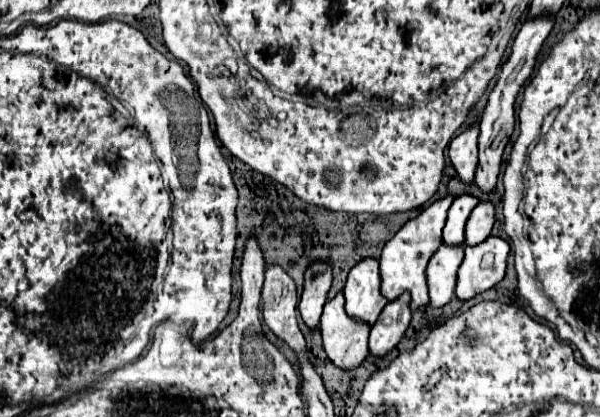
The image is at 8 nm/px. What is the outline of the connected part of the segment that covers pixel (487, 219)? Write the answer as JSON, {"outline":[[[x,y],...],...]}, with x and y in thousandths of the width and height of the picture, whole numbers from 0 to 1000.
{"outline":[[[805,482],[798,487],[788,506],[785,520],[778,530],[775,544],[775,583],[778,588],[795,588],[802,578],[808,578],[822,549],[825,535],[825,492],[818,482]]]}

